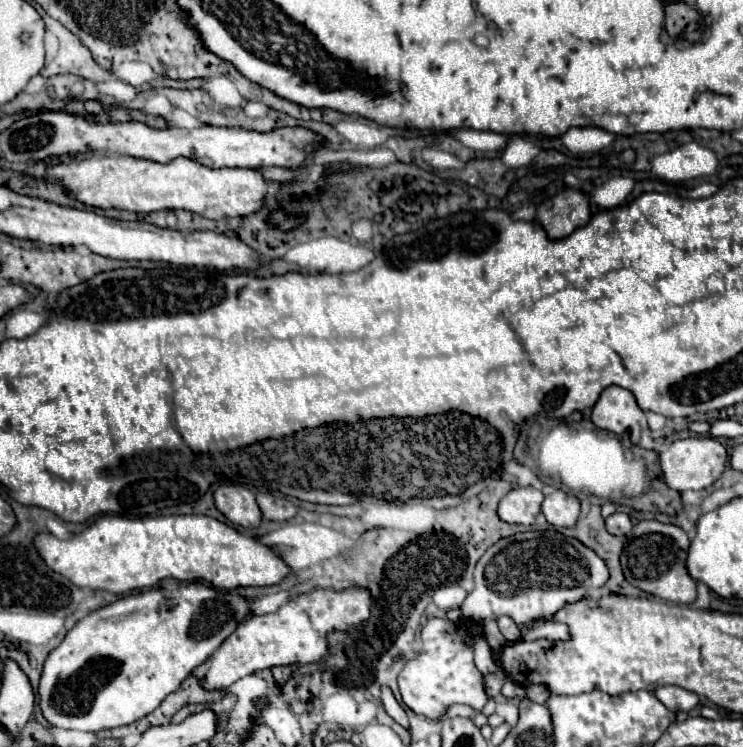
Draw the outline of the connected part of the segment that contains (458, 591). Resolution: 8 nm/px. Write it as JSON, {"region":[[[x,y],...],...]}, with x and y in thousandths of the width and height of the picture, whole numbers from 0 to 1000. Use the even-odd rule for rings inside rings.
{"region":[[[599,784],[599,787],[591,787],[583,801],[594,817],[604,817],[604,814],[618,814],[626,798],[629,793],[620,784]]]}

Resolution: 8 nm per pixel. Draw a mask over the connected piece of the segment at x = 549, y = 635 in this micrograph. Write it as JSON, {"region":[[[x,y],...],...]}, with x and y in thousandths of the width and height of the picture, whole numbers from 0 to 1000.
{"region":[[[734,833],[725,841],[712,843],[709,849],[704,849],[704,857],[720,857],[720,854],[736,854],[736,857],[763,857],[766,854],[766,843],[760,835],[750,835],[750,833]]]}

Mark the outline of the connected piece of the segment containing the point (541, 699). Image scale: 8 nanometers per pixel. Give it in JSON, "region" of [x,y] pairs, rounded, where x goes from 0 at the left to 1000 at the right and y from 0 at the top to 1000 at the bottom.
{"region":[[[729,916],[716,917],[716,920],[713,920],[713,928],[708,928],[708,932],[717,940],[734,942],[740,932],[740,925]]]}

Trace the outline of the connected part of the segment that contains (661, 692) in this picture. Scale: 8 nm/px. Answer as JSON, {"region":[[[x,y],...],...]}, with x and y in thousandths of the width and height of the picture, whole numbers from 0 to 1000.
{"region":[[[890,918],[882,924],[882,932],[903,950],[903,953],[930,953],[941,942],[941,932],[914,918]]]}

